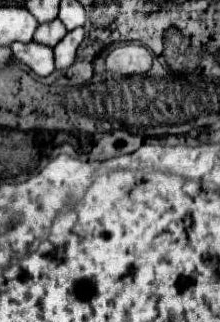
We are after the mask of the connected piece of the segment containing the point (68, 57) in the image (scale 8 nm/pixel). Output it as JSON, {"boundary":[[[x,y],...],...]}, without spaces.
{"boundary":[[[74,28],[74,30],[70,30],[70,32],[54,46],[56,68],[68,68],[68,66],[74,62],[76,48],[80,46],[82,38],[84,38],[84,28]]]}

